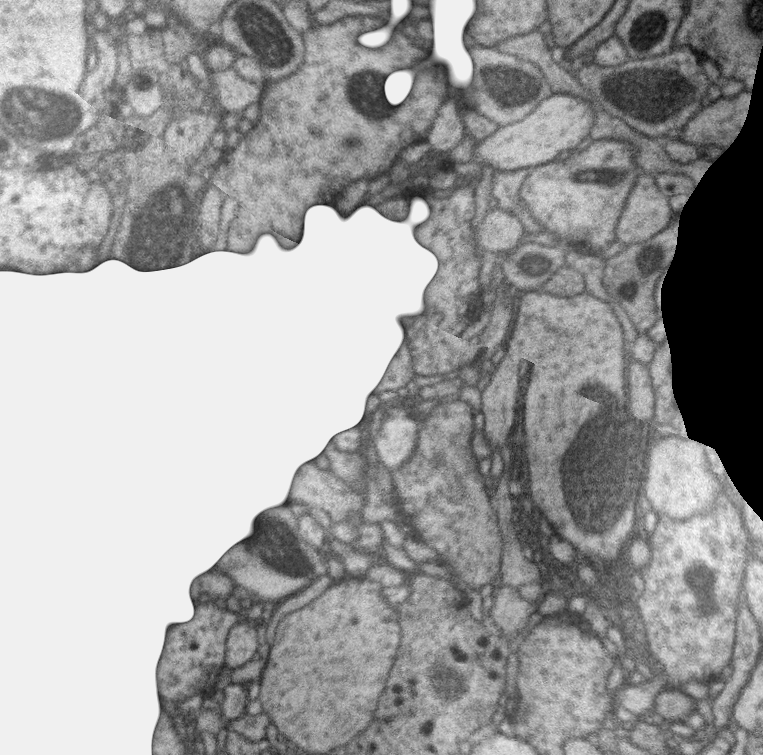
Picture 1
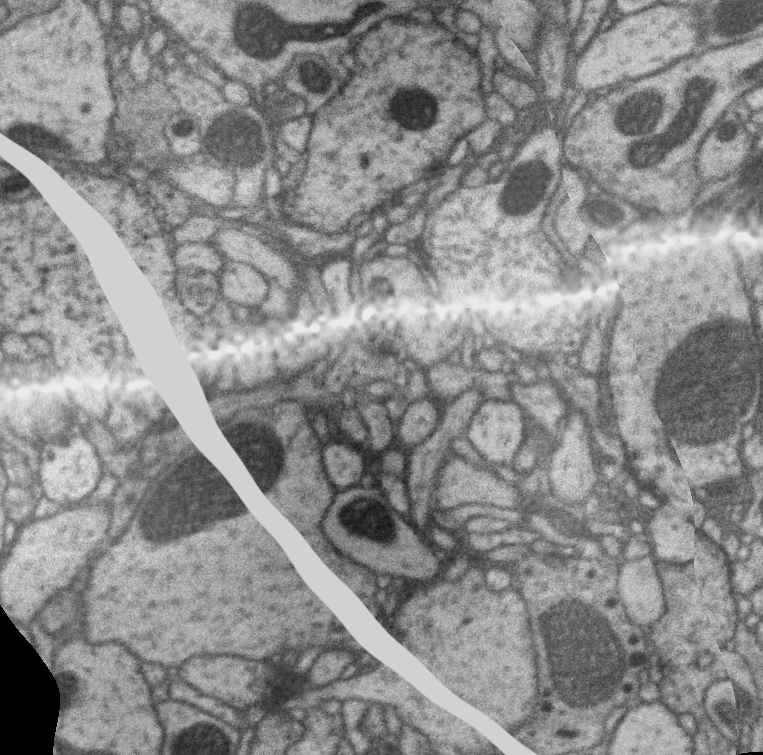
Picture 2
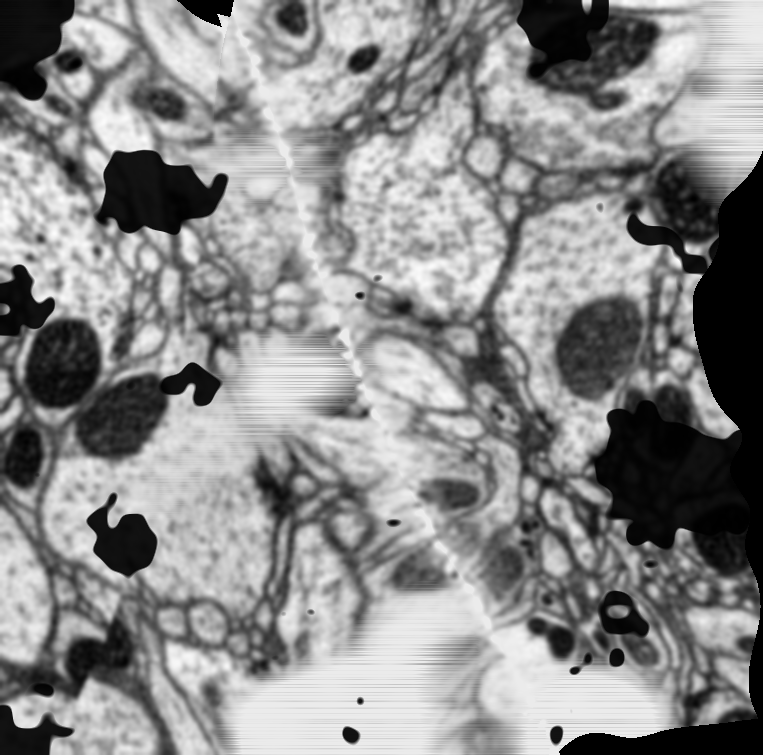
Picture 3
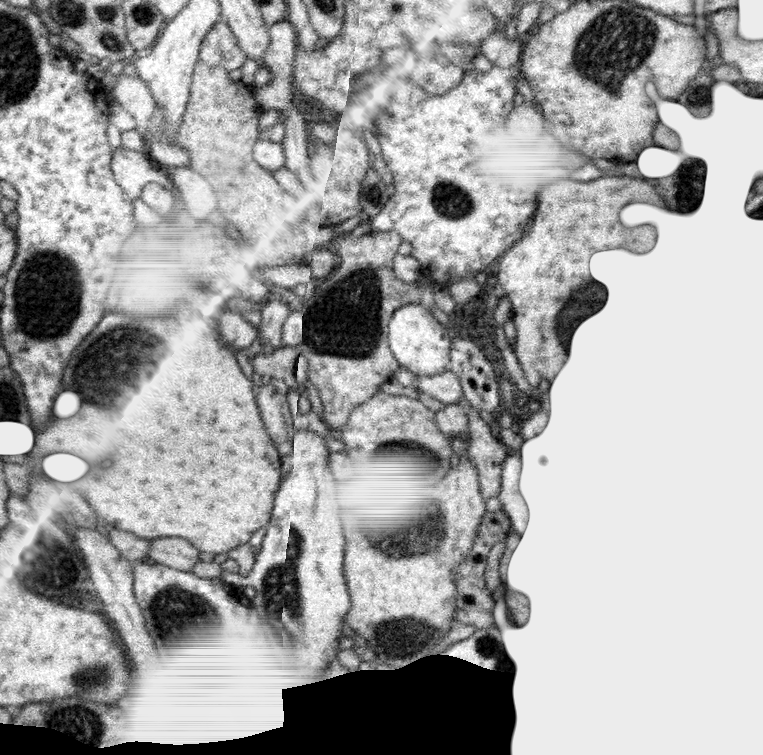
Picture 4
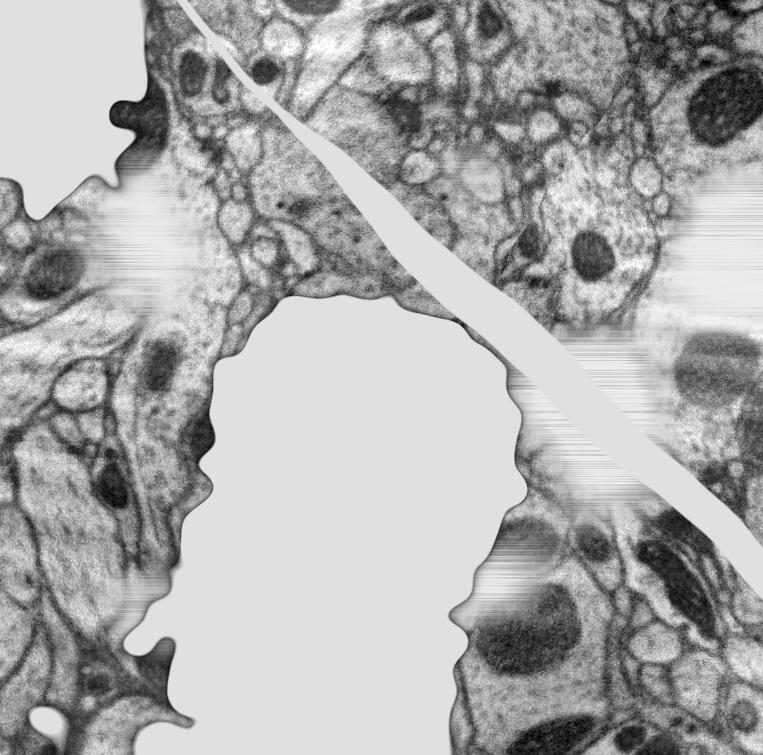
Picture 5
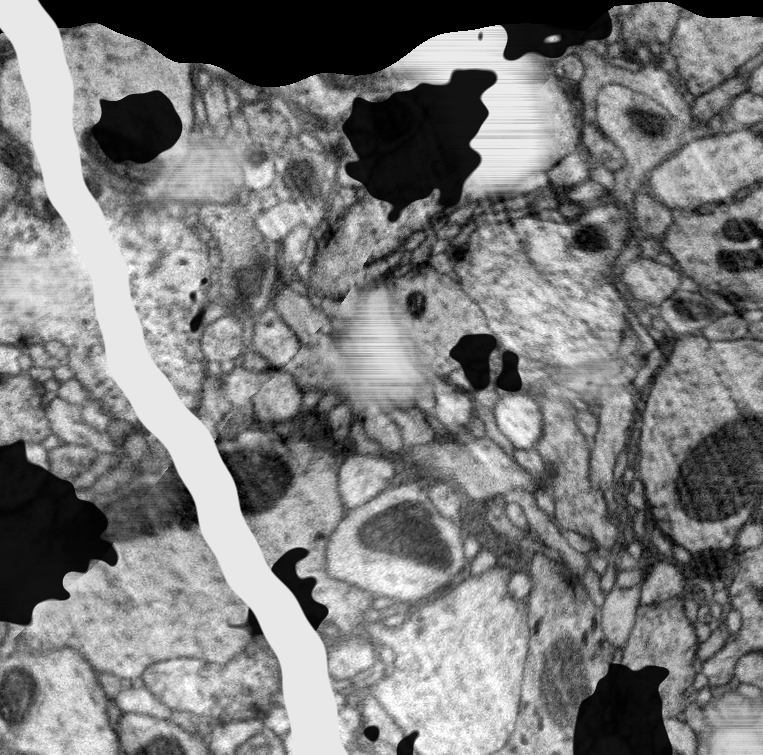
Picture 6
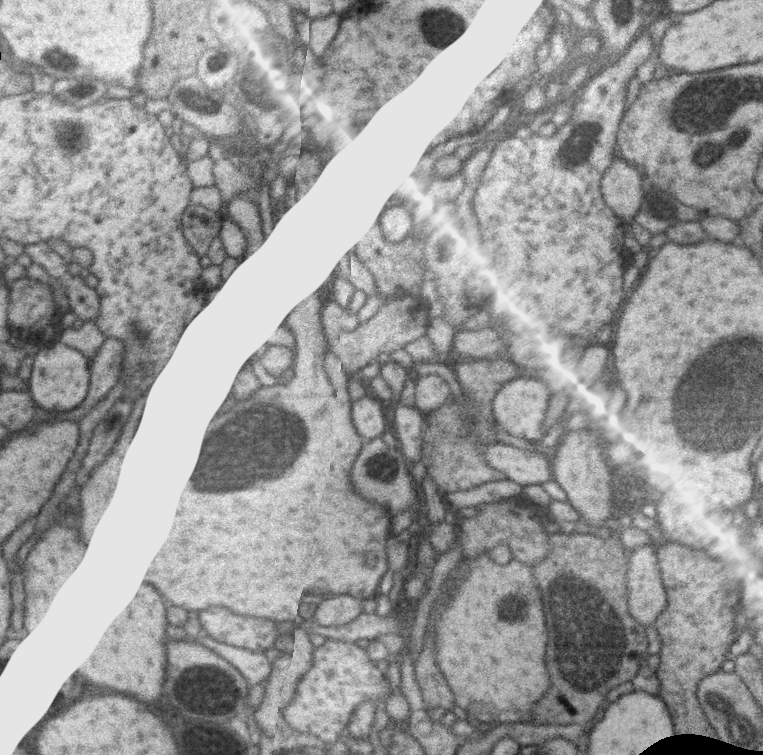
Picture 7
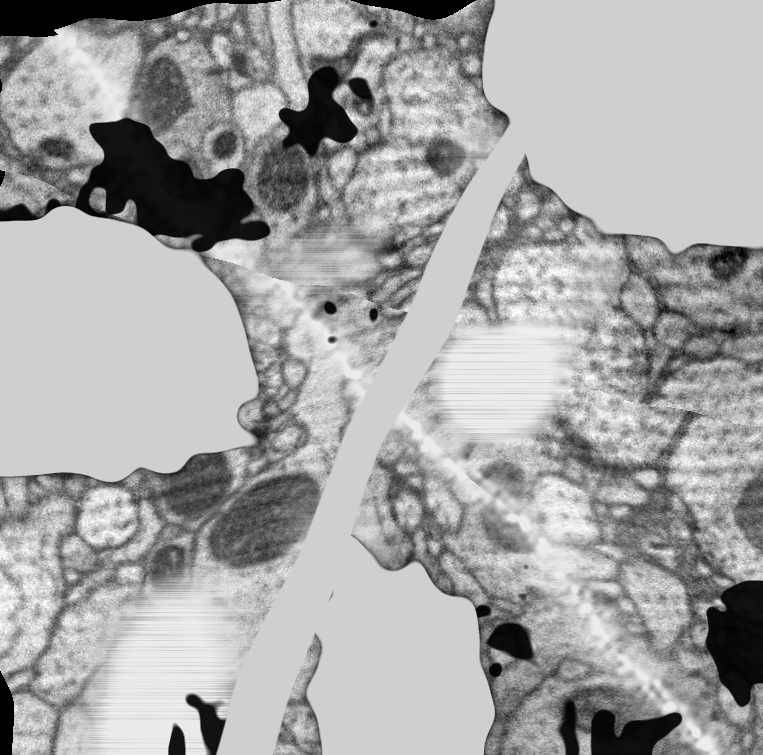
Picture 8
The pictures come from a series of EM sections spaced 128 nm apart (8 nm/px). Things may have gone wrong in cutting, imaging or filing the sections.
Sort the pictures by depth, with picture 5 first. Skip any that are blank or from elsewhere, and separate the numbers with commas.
5, 4, 3, 8, 7, 2, 6, 1

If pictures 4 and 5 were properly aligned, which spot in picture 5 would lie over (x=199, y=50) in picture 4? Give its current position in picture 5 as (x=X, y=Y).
(x=330, y=91)

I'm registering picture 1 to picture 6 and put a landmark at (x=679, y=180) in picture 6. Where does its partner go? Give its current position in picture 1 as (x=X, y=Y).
(x=534, y=133)

